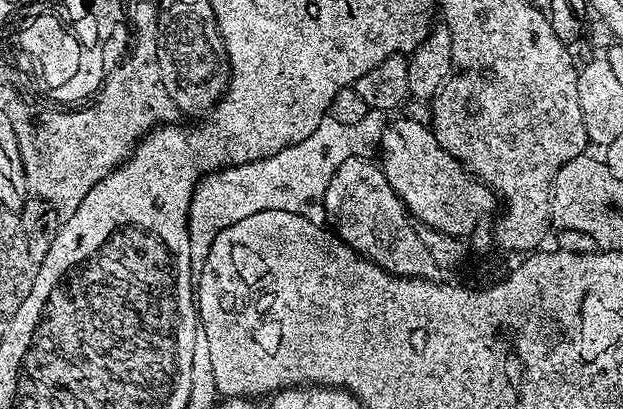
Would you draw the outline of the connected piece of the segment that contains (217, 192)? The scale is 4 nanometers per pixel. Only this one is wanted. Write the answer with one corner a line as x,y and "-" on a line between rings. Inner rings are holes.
368,110
356,125
328,118
317,126
317,130
313,130
313,134
309,134
309,138
269,158
248,164
233,164
204,176
197,189
201,200
203,196
203,220
191,218
187,221
192,269
205,266
209,246
213,246
221,230
229,230
233,222
241,222
241,218
249,218
249,214
261,214
261,210
289,210
289,214
298,216
322,217
325,190
333,174
337,174
339,167
350,156
374,157
380,151
384,127
384,113
374,110

